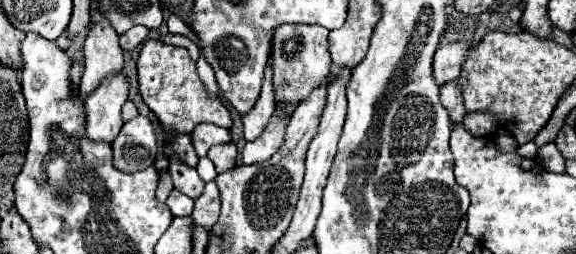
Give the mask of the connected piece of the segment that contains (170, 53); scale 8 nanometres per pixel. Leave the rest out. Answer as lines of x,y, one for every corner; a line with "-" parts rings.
149,39
143,43
139,59
137,59
137,73
139,73
139,93
147,107
159,117
161,125
167,131
191,133
193,127
201,121
215,123
219,127
233,125
231,113
219,97
211,97
205,83
197,75
195,61
189,57
185,47
165,45
157,39

